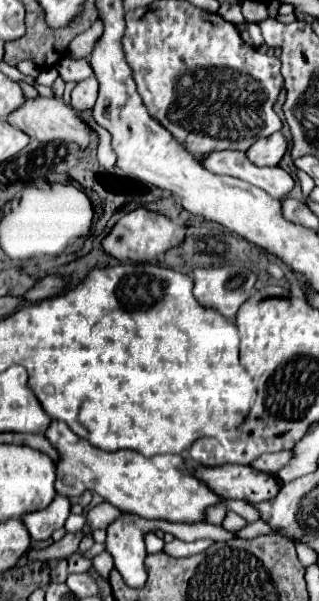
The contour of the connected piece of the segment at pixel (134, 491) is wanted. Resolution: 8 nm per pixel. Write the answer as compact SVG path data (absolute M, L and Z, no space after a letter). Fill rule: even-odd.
M51 419L51 425L45 429L45 437L53 443L53 447L57 447L57 451L61 451L61 463L55 465L55 491L57 495L65 495L65 497L79 497L85 491L95 491L99 493L107 503L115 505L121 513L131 513L131 515L139 515L145 519L167 519L171 523L201 523L203 519L203 511L209 505L215 505L217 501L221 501L221 497L217 497L211 489L207 489L201 481L197 481L193 477L193 473L189 471L189 467L185 467L181 455L153 455L153 457L145 457L137 451L101 451L99 447L93 447L89 441L77 437L65 423Z

